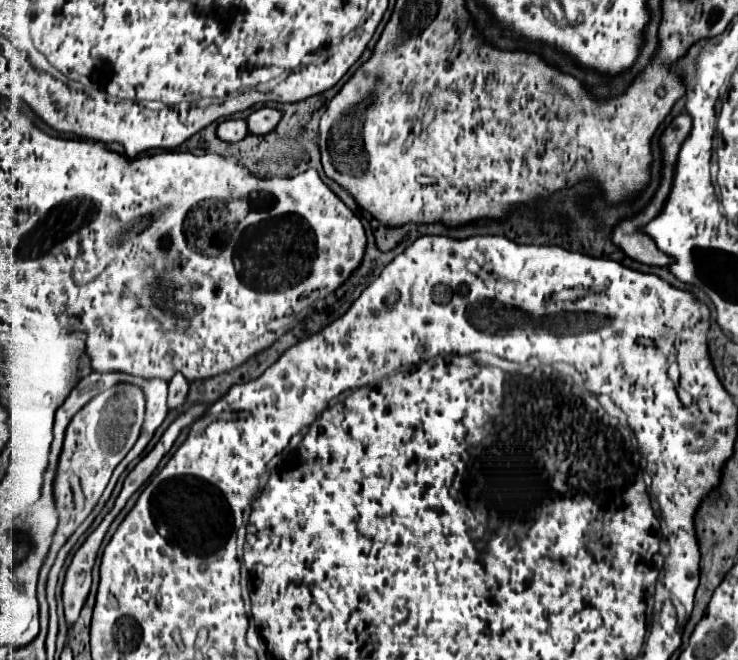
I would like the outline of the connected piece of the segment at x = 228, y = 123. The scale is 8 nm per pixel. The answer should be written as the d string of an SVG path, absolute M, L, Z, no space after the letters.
M225 120L217 128L217 136L225 142L239 142L249 134L245 120Z

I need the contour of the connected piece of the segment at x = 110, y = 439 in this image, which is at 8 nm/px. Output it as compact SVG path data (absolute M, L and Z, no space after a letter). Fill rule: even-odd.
M117 384L117 386L101 392L99 396L95 396L89 404L85 404L73 416L71 424L67 426L63 450L61 450L61 456L59 456L57 474L55 474L55 480L53 480L53 498L55 498L55 508L59 512L59 524L57 524L57 530L53 534L49 554L47 554L47 558L41 566L41 572L39 572L39 584L37 584L39 602L47 602L45 600L47 572L53 566L53 560L55 560L59 548L67 542L67 538L77 530L77 526L95 508L95 504L101 498L115 466L127 456L127 452L137 442L139 430L141 430L141 424L143 424L143 414L145 414L143 392L137 386L131 386L131 384ZM69 478L79 478L81 500L75 498L73 488L69 484Z

